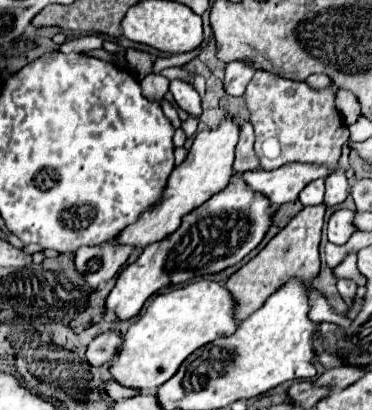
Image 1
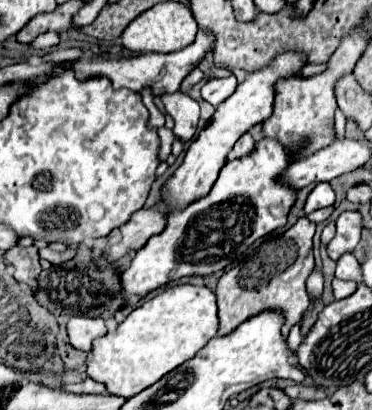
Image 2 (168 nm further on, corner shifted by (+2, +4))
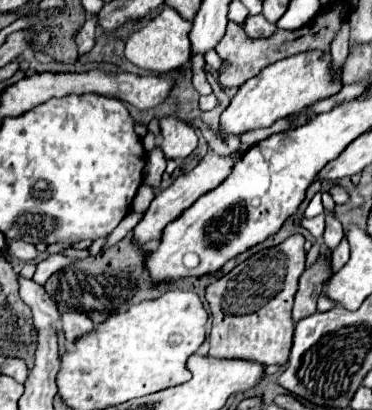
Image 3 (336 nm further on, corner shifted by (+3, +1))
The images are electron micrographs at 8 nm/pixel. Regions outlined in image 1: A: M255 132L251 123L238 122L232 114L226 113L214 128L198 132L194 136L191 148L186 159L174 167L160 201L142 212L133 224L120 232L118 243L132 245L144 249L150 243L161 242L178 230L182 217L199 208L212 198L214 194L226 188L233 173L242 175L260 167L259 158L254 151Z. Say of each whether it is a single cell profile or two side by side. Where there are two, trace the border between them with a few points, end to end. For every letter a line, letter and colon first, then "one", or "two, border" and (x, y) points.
A: two, border (241, 122), (234, 148), (234, 159), (232, 162), (232, 169), (234, 171)

